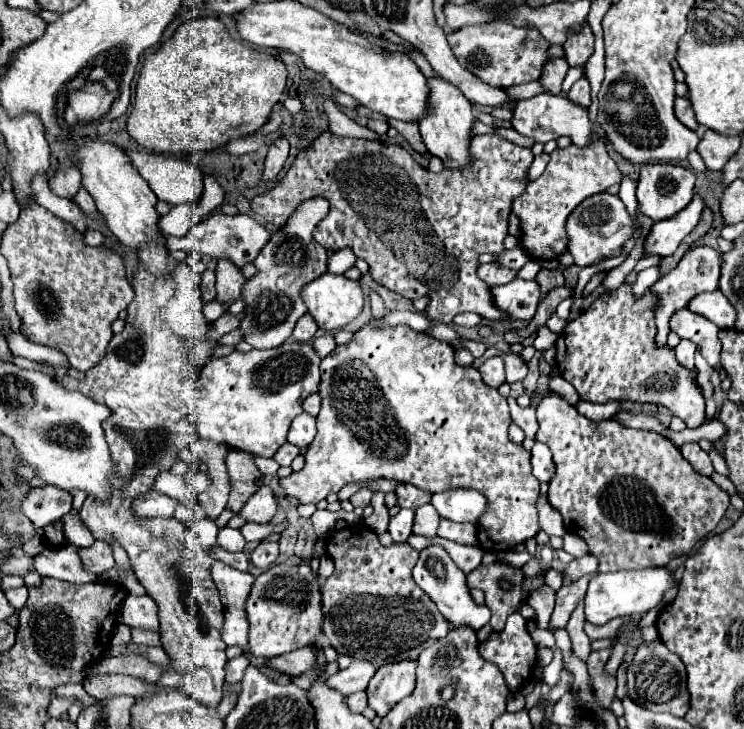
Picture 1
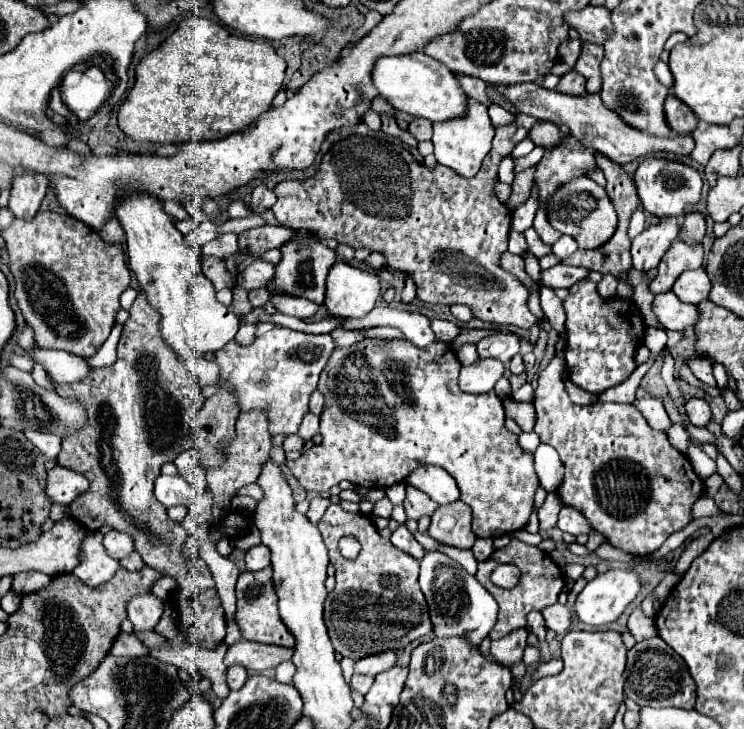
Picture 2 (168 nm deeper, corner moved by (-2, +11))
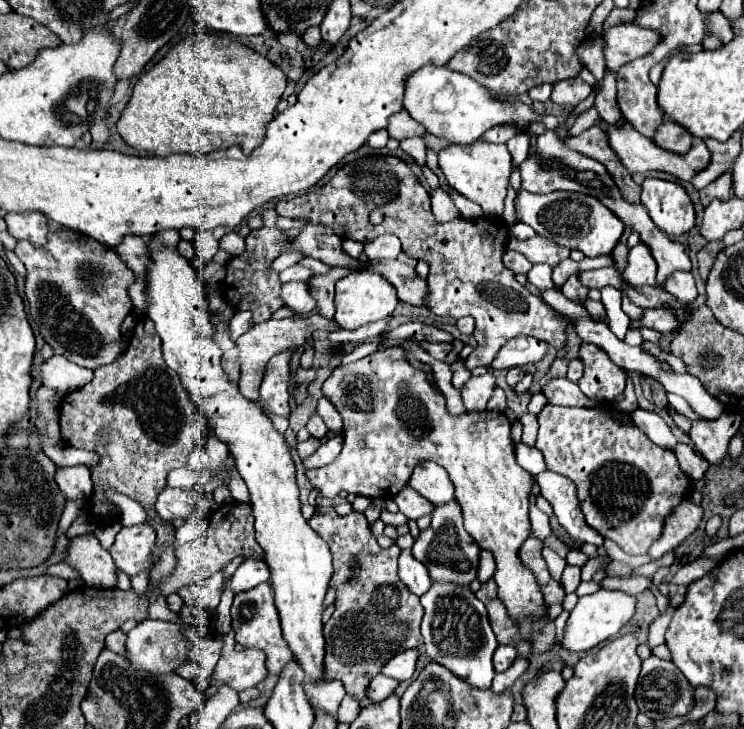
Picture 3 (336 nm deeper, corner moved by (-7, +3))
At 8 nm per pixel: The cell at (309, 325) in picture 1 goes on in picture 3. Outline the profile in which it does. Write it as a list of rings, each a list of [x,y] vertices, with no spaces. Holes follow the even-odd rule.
[[[287,282],[287,284],[283,284],[281,296],[283,296],[285,306],[291,308],[299,316],[309,314],[315,308],[315,300],[307,292],[307,284],[303,284],[303,282]]]

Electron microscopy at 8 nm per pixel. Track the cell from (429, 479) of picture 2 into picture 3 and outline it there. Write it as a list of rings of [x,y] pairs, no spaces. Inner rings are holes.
[[[421,462],[413,470],[409,486],[435,506],[443,506],[455,500],[455,488],[451,484],[451,478],[447,476],[447,472],[443,472],[443,468],[439,468],[439,464]]]

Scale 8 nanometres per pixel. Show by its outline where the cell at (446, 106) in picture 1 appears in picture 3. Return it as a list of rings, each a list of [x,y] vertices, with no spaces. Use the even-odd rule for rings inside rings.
[[[473,142],[469,146],[449,144],[439,152],[439,168],[445,174],[451,188],[459,194],[467,196],[469,200],[481,204],[485,216],[501,216],[503,214],[503,200],[509,186],[511,154],[505,144],[491,144],[491,142]]]

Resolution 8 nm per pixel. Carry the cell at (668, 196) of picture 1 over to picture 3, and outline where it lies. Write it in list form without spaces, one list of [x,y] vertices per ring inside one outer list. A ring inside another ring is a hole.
[[[645,178],[641,184],[641,200],[651,220],[671,236],[681,236],[695,226],[695,208],[681,184]]]

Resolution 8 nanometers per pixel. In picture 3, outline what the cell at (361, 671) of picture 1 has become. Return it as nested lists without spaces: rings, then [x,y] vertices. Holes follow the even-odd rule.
[[[405,650],[405,652],[399,652],[395,658],[391,658],[385,666],[383,666],[383,672],[385,676],[391,676],[399,682],[403,680],[409,680],[415,672],[415,662],[417,662],[417,656],[419,656],[421,650]]]

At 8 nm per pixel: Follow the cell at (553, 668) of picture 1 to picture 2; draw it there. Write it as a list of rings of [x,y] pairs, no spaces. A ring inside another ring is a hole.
[[[552,604],[550,608],[544,608],[542,616],[546,620],[546,627],[557,634],[568,632],[572,624],[570,610],[566,606],[562,606],[562,604]]]

